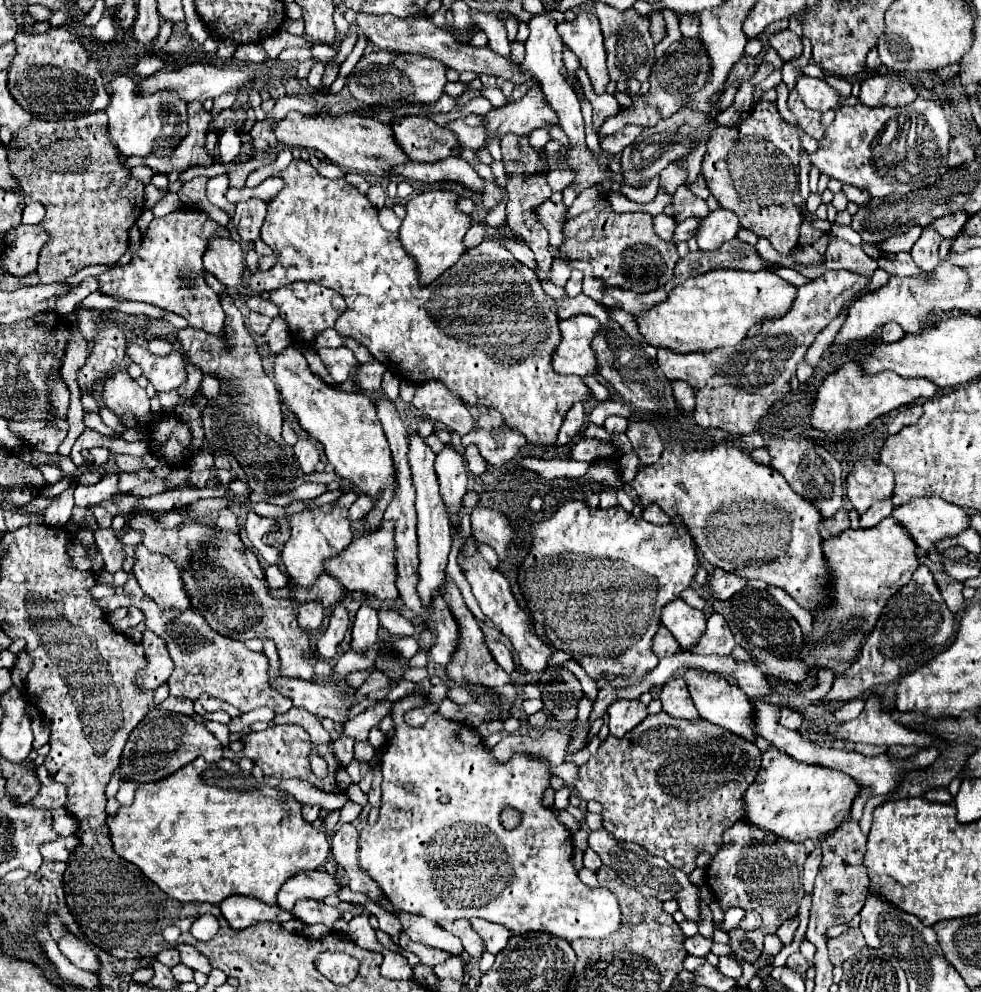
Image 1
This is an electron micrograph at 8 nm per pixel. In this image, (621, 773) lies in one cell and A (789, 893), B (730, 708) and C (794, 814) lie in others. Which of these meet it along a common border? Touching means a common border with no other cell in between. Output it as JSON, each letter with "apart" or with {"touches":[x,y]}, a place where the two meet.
{"A":{"touches":[724,833]},"B":{"touches":[726,729]},"C":{"touches":[755,778]}}

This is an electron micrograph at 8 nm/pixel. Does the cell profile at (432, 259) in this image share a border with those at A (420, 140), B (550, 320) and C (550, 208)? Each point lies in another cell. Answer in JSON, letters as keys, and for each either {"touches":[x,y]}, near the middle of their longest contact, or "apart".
{"A":"apart","B":{"touches":[417,266]},"C":"apart"}

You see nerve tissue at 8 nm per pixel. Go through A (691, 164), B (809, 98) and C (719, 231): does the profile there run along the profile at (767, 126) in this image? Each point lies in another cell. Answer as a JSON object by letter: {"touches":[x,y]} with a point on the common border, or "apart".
{"A":{"touches":[702,157]},"B":"apart","C":{"touches":[733,213]}}

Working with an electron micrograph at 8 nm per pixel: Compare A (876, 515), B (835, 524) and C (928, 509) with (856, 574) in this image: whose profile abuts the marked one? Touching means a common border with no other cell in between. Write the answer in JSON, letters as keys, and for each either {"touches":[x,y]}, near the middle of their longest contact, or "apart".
{"A":{"touches":[874,525]},"B":{"touches":[840,531]},"C":{"touches":[905,530]}}

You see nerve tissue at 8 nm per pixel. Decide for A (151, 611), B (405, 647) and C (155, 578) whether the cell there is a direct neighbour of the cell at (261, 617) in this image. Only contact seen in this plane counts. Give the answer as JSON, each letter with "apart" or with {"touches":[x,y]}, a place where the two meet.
{"A":{"touches":[213,628]},"B":"apart","C":{"touches":[185,590]}}

